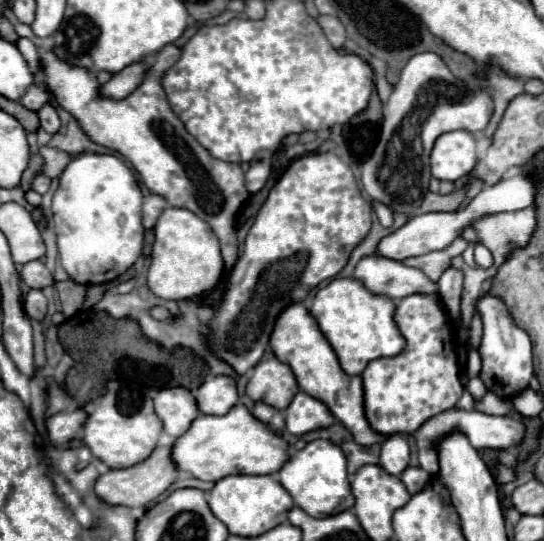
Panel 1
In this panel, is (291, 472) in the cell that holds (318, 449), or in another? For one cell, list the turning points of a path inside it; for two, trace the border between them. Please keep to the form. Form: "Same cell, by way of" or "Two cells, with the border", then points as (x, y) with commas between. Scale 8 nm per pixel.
Same cell, by way of (304, 467)

